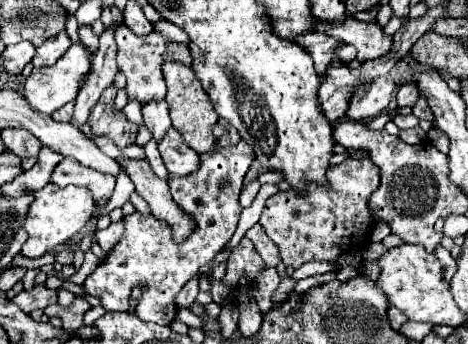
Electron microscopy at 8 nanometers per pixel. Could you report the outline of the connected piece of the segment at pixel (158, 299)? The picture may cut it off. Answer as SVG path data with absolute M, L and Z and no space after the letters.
M246 141L234 147L210 151L200 155L200 167L196 173L186 177L170 175L168 187L174 203L194 219L194 231L190 239L174 243L172 229L166 221L154 215L142 215L134 211L124 217L124 233L114 245L114 249L104 257L102 265L86 279L84 289L102 301L106 311L128 311L128 299L134 287L142 289L142 297L136 305L136 317L142 321L152 321L158 325L170 325L176 317L174 297L178 291L196 277L200 267L208 267L216 253L232 239L242 207L238 195L242 191L242 179L254 161L254 151Z

